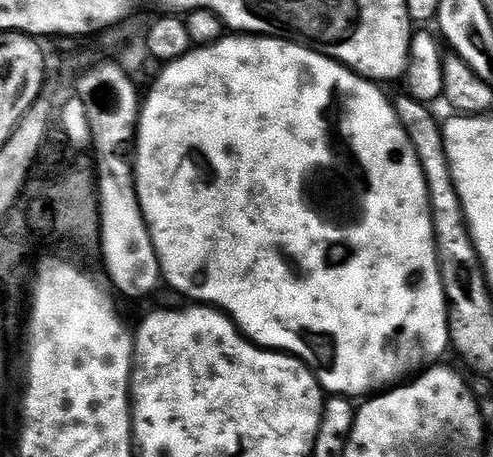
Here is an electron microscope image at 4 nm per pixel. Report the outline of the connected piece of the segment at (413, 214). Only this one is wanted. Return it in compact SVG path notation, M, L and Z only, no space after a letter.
M227 35L222 41L192 48L181 59L164 64L162 69L163 74L141 105L133 168L135 190L163 268L164 282L192 297L195 300L192 302L226 313L248 341L299 358L331 395L363 399L438 366L443 352L449 349L451 328L447 326L449 304L443 292L437 225L431 222L433 210L423 168L409 135L397 119L392 98L387 98L376 82L359 76L333 58L306 45L284 41L282 37Z

